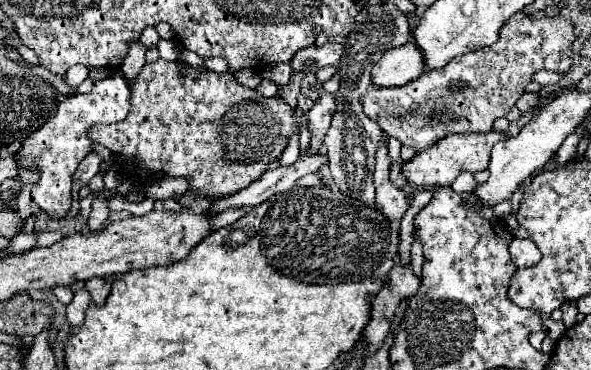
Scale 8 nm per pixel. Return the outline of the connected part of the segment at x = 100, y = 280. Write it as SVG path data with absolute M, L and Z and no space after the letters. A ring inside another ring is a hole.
M103 276L90 278L86 281L86 286L84 286L84 288L90 292L94 304L100 306L100 304L106 302L106 298L108 298L108 294L110 294L111 291L113 280L113 276Z

